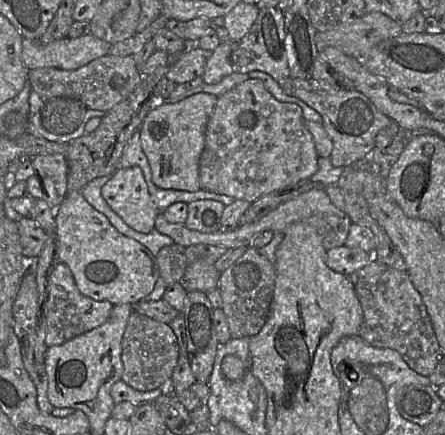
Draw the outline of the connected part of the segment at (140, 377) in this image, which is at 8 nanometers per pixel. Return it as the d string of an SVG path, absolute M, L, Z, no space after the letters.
M136 311L131 313L122 339L122 381L139 391L155 390L172 378L179 355L178 339L169 324Z

